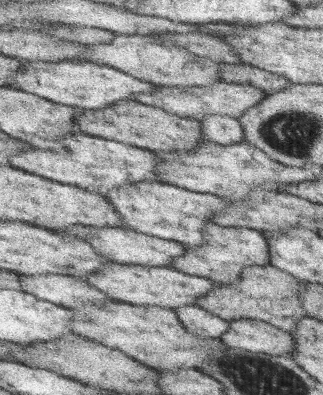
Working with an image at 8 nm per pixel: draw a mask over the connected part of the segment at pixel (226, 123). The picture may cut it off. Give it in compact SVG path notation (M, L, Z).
M204 114L201 117L204 140L230 145L246 140L246 132L238 118L232 116Z

